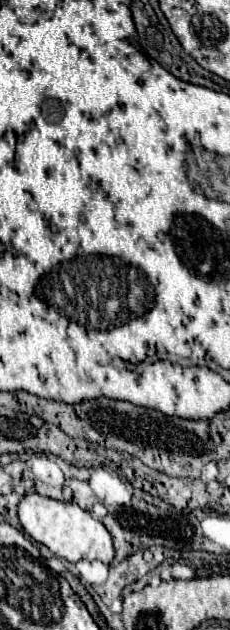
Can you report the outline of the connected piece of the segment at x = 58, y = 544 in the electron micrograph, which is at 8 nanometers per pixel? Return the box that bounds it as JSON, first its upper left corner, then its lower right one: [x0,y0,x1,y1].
[19,493,113,565]

